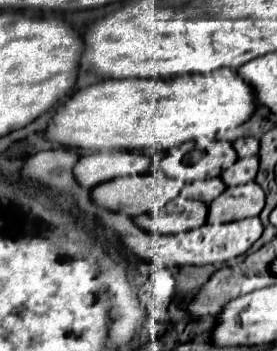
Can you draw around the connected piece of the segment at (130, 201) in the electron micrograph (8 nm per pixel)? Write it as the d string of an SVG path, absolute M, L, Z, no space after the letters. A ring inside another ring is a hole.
M148 173L148 175L132 175L132 177L116 177L110 181L104 181L92 189L92 199L116 213L126 213L126 215L140 215L144 211L154 211L162 209L170 199L174 199L180 193L182 183L176 179L170 179L162 173ZM130 179L130 183L128 183Z

